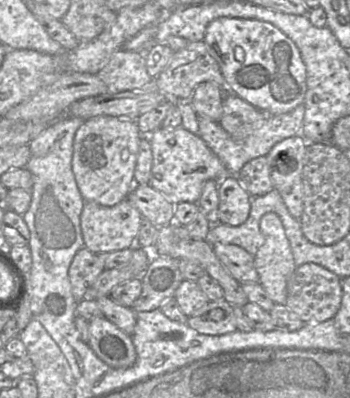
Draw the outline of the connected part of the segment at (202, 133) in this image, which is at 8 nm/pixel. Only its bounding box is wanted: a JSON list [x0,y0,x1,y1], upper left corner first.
[198,104,305,175]

